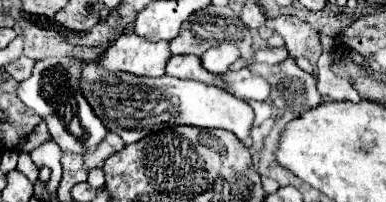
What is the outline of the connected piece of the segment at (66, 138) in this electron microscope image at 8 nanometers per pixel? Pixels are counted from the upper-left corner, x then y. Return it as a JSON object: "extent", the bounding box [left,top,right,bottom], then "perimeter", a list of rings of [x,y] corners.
{"extent":[18,56,108,154],"perimeter":[[[58,56],[58,58],[44,58],[36,62],[34,72],[28,80],[20,82],[18,96],[20,100],[38,112],[42,120],[48,124],[48,132],[52,140],[62,148],[62,152],[72,154],[86,154],[94,150],[108,134],[108,128],[102,124],[102,120],[94,114],[92,106],[84,98],[80,90],[82,82],[82,70],[84,60],[78,56]]]}

